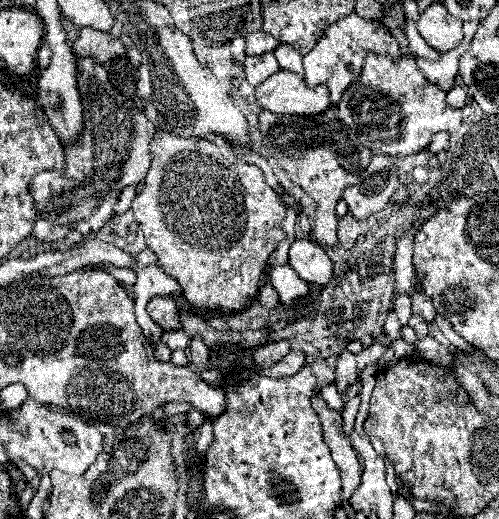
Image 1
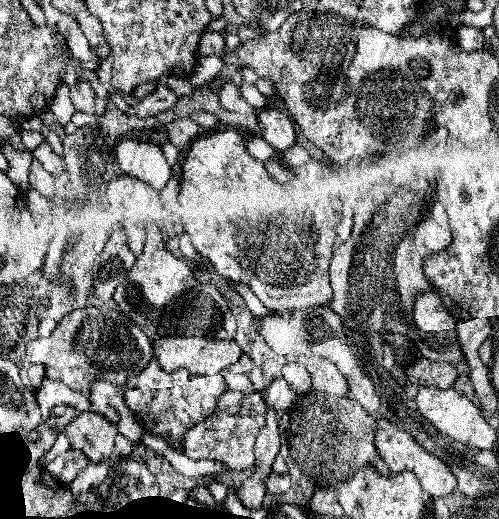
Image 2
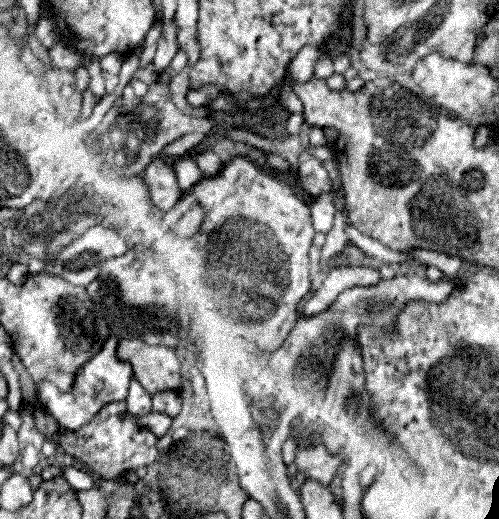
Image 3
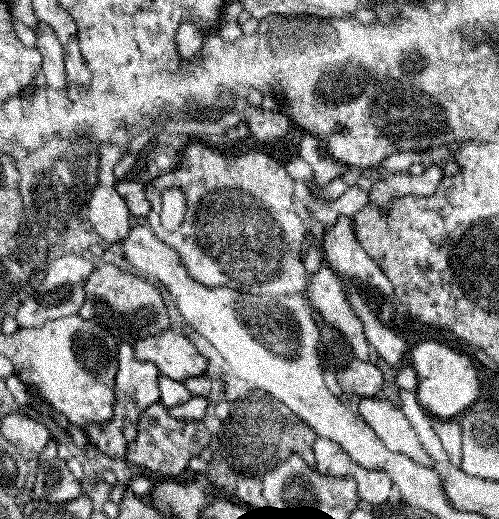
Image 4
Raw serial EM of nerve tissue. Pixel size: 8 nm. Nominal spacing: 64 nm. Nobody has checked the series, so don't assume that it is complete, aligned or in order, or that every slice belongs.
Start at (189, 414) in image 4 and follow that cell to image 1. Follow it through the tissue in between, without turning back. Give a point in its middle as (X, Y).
(256, 41)

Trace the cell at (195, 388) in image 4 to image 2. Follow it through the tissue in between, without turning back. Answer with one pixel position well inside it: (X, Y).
(270, 370)

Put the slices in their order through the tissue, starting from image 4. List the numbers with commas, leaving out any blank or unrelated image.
4, 3, 1, 2

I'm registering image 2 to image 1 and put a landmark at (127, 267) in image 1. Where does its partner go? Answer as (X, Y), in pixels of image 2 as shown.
(315, 172)

